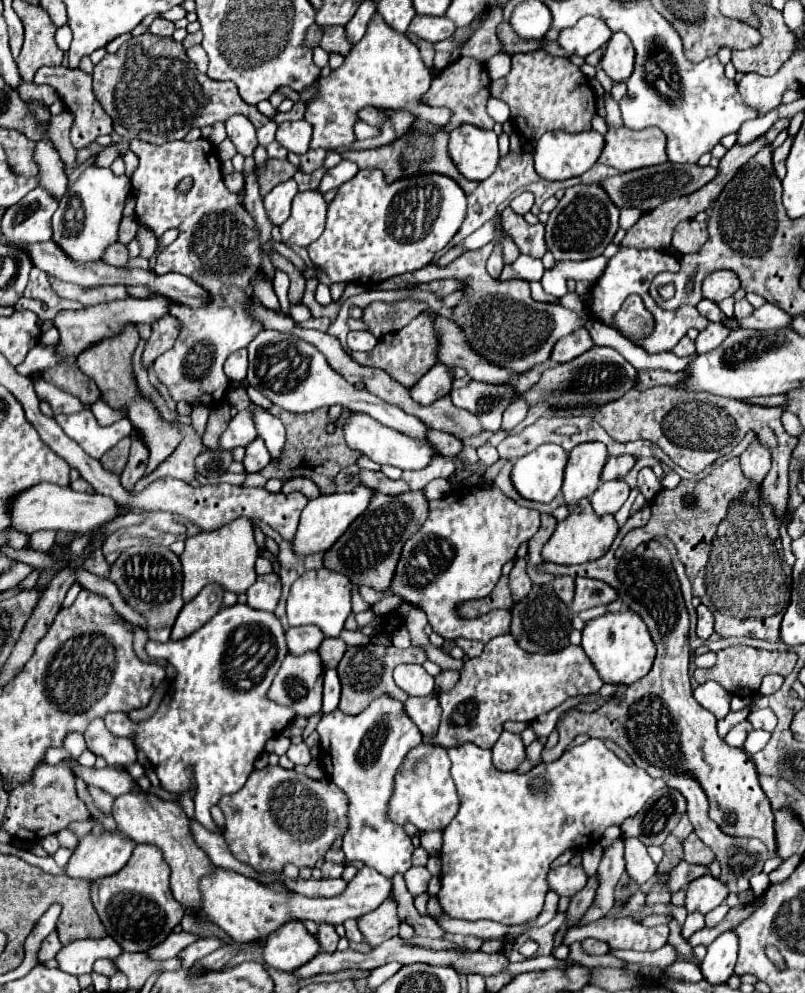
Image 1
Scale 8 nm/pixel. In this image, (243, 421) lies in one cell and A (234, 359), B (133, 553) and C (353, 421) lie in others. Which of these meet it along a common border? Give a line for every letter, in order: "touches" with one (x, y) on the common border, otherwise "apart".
A: apart
B: apart
C: apart

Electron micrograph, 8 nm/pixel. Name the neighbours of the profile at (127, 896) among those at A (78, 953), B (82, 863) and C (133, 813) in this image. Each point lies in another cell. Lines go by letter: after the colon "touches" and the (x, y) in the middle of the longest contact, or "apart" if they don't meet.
A: touches (117, 942)
B: touches (119, 870)
C: touches (169, 872)

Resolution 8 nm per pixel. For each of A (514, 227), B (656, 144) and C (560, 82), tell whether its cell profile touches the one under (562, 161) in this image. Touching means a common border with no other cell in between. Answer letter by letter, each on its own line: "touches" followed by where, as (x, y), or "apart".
A: apart
B: touches (603, 147)
C: touches (563, 131)

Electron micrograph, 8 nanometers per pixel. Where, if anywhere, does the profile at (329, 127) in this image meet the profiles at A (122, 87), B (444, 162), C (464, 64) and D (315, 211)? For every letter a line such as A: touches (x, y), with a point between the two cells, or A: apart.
A: touches (304, 111)
B: touches (428, 122)
C: touches (436, 105)
D: apart

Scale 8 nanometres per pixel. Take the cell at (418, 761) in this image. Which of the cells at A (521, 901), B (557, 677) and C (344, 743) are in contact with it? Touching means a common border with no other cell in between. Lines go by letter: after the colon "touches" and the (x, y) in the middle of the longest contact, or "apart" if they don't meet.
A: touches (454, 786)
B: touches (438, 745)
C: touches (393, 787)

